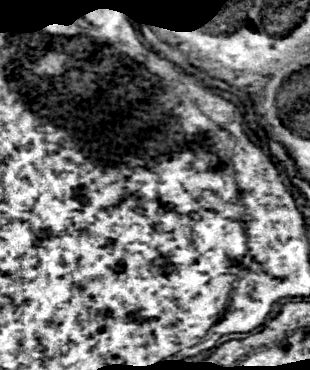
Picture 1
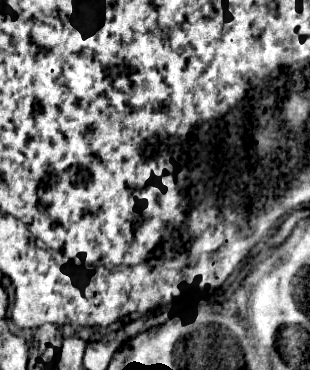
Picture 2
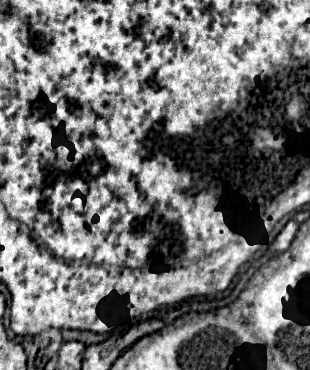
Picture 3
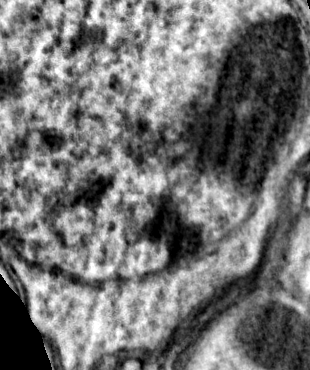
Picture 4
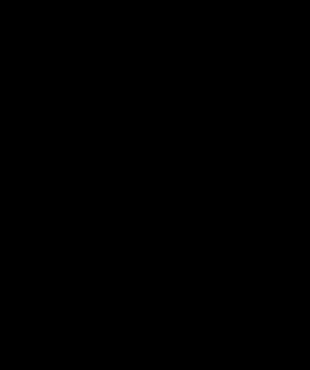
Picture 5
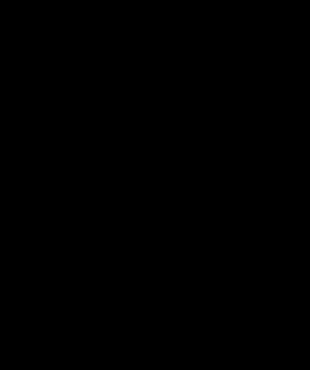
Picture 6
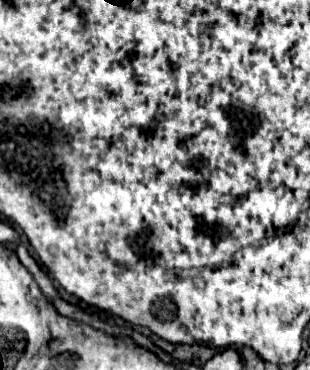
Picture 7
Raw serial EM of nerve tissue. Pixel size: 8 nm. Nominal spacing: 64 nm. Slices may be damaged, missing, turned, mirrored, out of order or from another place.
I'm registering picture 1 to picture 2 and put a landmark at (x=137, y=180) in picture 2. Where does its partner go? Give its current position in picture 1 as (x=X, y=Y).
(x=154, y=204)

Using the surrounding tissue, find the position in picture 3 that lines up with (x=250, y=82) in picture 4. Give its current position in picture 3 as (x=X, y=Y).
(x=278, y=118)

